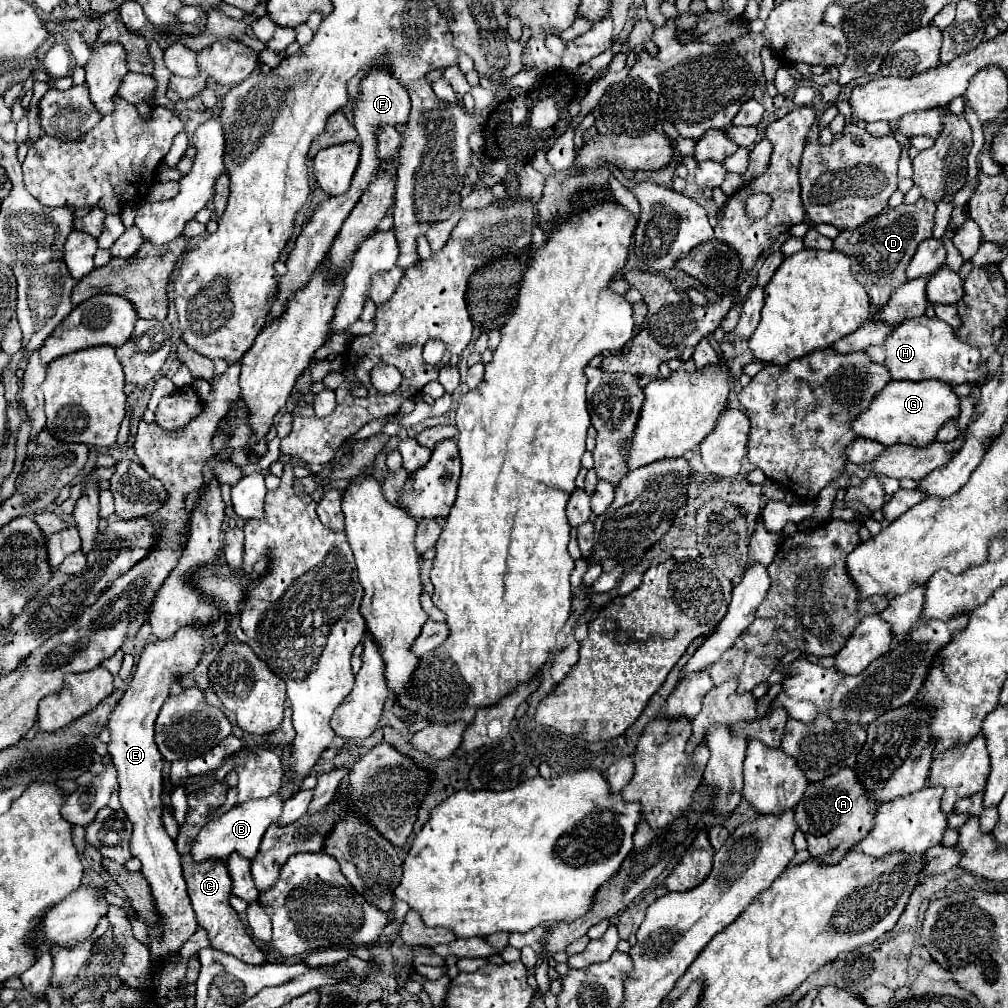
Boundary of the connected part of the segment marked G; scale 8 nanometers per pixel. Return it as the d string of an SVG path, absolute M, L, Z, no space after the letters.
M890 381L852 421L852 431L858 437L872 439L882 445L906 443L922 447L934 441L936 431L944 421L958 417L958 413L958 397L952 393L950 385L944 385L944 381Z

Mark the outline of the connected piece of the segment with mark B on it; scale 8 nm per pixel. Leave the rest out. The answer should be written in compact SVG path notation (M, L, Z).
M274 793L266 799L248 799L244 803L238 803L234 805L230 811L214 817L196 837L194 845L192 845L192 857L194 861L204 861L208 857L214 857L214 859L228 859L228 855L232 851L238 851L242 853L244 857L252 859L256 853L258 853L258 847L260 847L260 841L262 841L262 835L264 831L276 823L282 815L282 807L284 807L284 799Z

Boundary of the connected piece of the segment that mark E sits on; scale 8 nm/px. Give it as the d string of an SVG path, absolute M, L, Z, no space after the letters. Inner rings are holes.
M218 617L208 625L188 625L176 631L170 639L160 639L156 643L148 643L140 655L138 667L128 683L126 693L118 701L112 717L108 721L110 729L110 743L108 753L118 769L118 783L120 783L120 803L134 825L130 849L132 855L142 861L141 871L152 887L152 897L158 905L158 913L162 913L162 921L156 929L148 929L150 933L150 947L154 965L158 965L162 955L172 951L180 951L184 941L188 941L194 931L198 929L194 909L190 905L186 893L186 881L180 867L180 853L176 851L174 841L168 837L162 825L162 755L154 743L154 721L158 717L160 707L170 695L170 685L176 679L192 673L202 657L204 647L220 633L226 631L226 617Z

